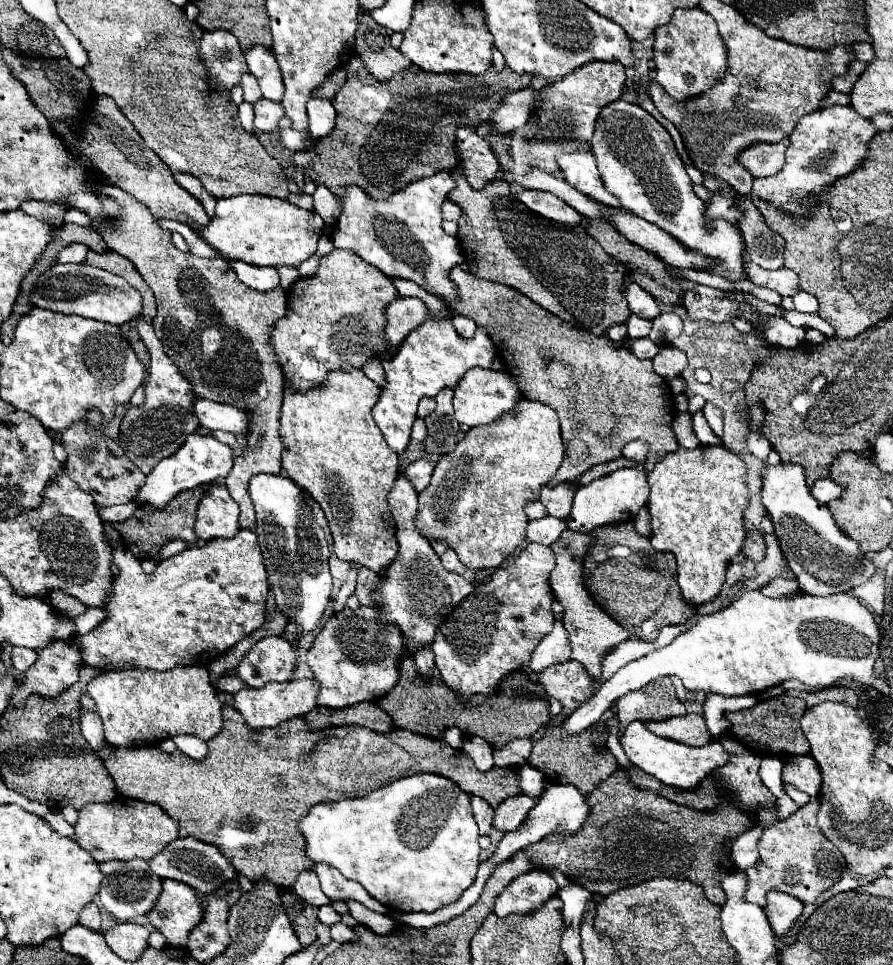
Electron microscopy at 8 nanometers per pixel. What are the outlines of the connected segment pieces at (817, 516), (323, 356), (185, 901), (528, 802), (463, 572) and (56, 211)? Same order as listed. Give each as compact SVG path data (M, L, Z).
M743 404L743 410L739 412L745 418L747 428L747 448L749 452L763 462L761 468L761 502L767 508L767 514L773 522L775 536L781 544L781 552L785 560L789 562L789 568L793 570L799 588L813 596L831 596L839 592L849 592L855 586L867 582L875 574L875 566L869 560L867 554L859 552L859 546L849 540L835 524L829 508L821 502L817 502L805 484L805 470L799 464L779 462L771 466L767 462L767 456L771 452L769 440L761 434L763 422L765 422L765 406L755 404Z
M333 250L319 260L315 276L299 278L287 290L287 314L271 334L287 386L305 392L321 384L329 370L361 368L365 358L385 352L385 306L399 294L393 282L351 250Z
M163 880L163 892L155 908L147 914L149 922L161 930L169 946L185 946L187 934L203 916L199 896L193 888L177 880Z
M519 794L513 798L507 798L495 808L495 818L493 826L501 832L511 832L515 830L527 816L527 812L535 806L535 800L527 794Z
M435 542L433 548L435 548L435 552L439 554L443 566L445 566L449 572L455 572L455 574L463 576L463 578L467 578L469 582L475 582L475 580L477 580L477 574L479 574L481 570L471 570L471 568L461 566L461 560L457 558L457 554L455 554L451 548L447 548L447 546L441 544L441 542Z
M27 200L21 204L21 210L39 218L39 220L45 220L45 222L51 222L55 226L61 226L63 224L63 214L65 214L65 208L59 204L59 202L39 202L39 200Z

